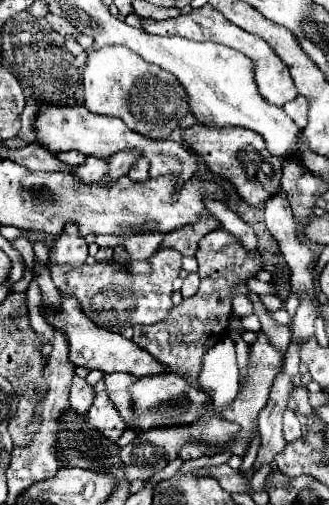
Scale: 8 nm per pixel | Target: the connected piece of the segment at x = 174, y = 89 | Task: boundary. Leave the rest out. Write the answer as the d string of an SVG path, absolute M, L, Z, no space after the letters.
M103 47L101 51L89 53L89 59L83 69L83 91L85 91L85 107L95 115L109 115L119 117L131 131L145 135L149 139L169 139L171 133L179 129L179 121L189 113L187 107L187 93L179 85L179 81L163 71L161 67L143 61L137 53L129 51L127 47Z

